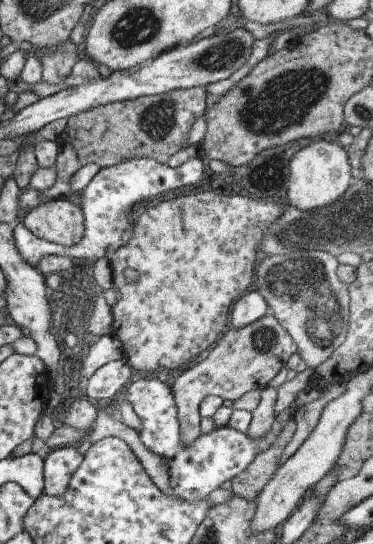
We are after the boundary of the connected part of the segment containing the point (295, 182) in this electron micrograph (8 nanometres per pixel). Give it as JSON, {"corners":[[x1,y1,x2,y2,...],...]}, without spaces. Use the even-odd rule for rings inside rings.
{"corners":[[313,139,290,162,287,204,301,212,315,212,331,205,343,196,351,184,351,169,347,148,343,149,329,139]]}

